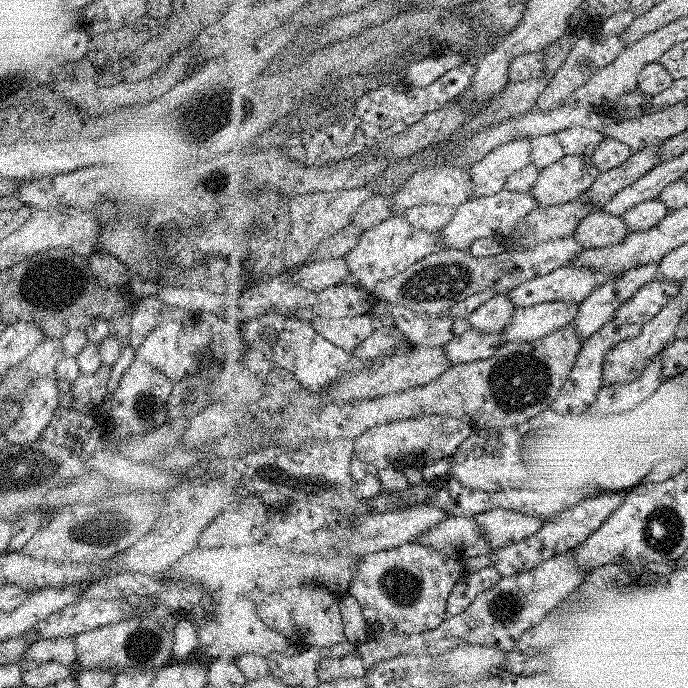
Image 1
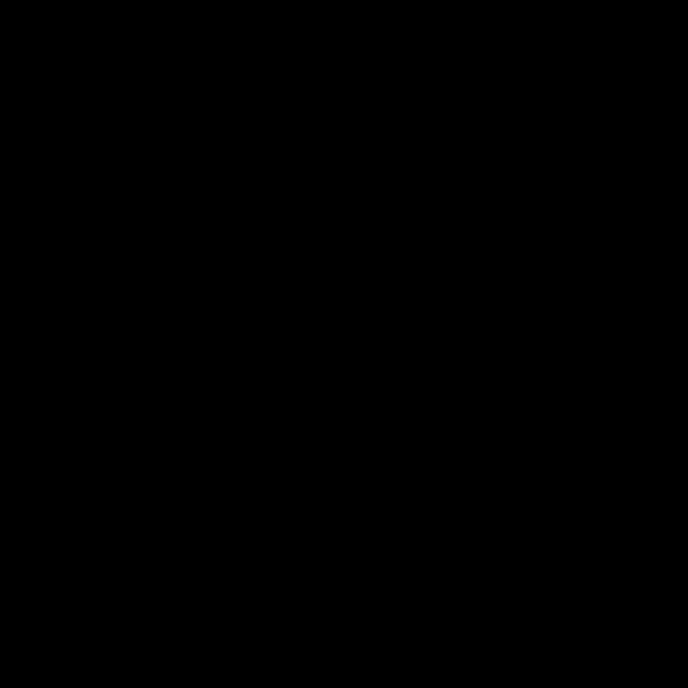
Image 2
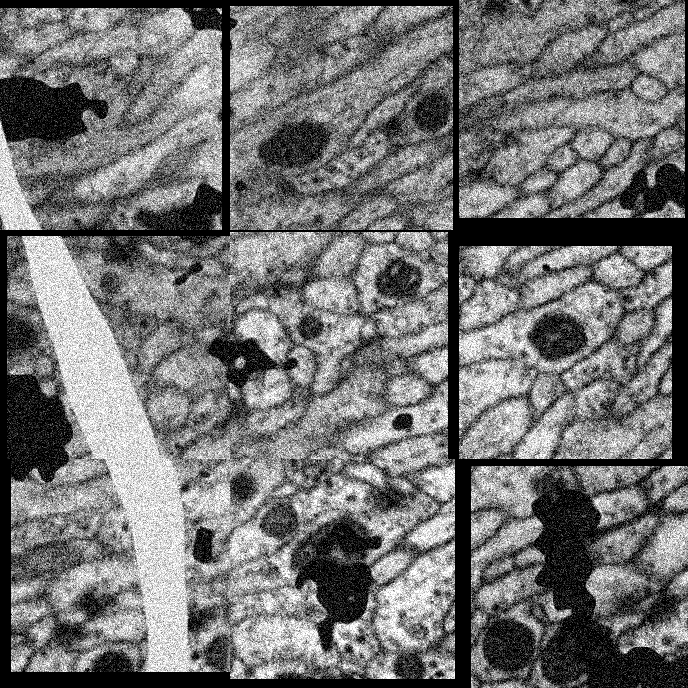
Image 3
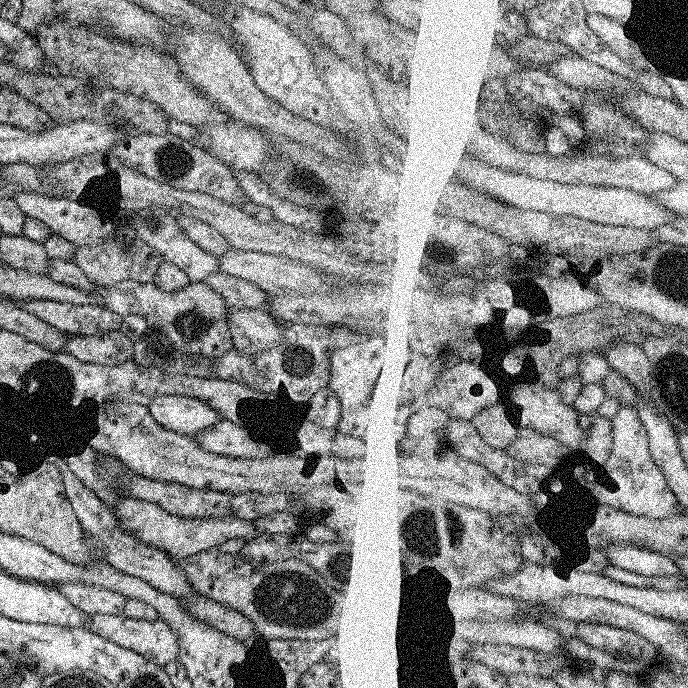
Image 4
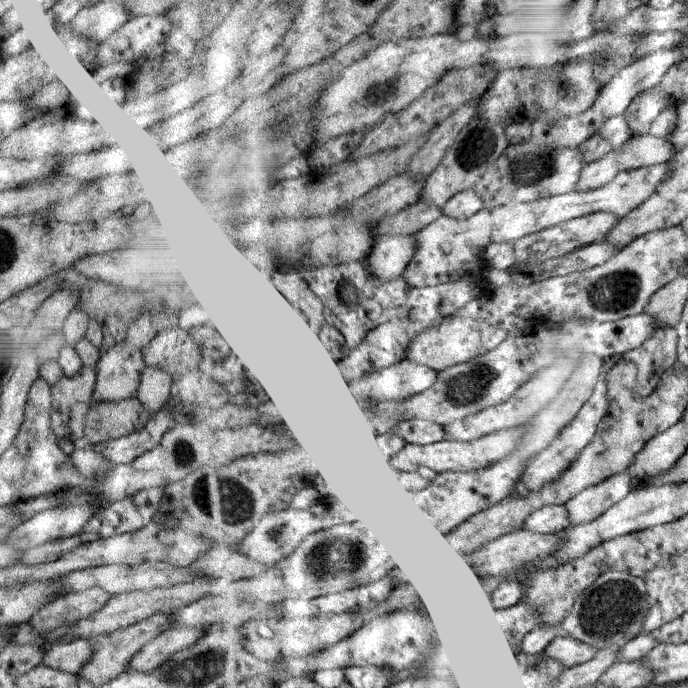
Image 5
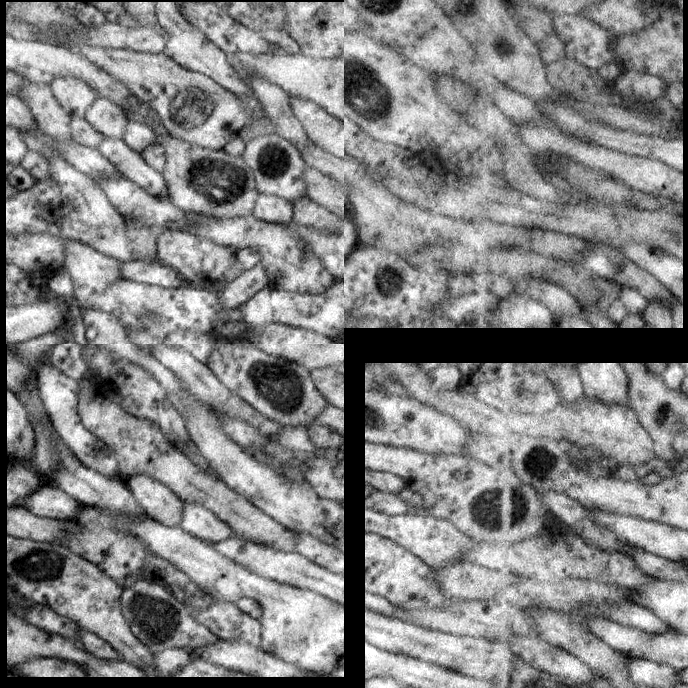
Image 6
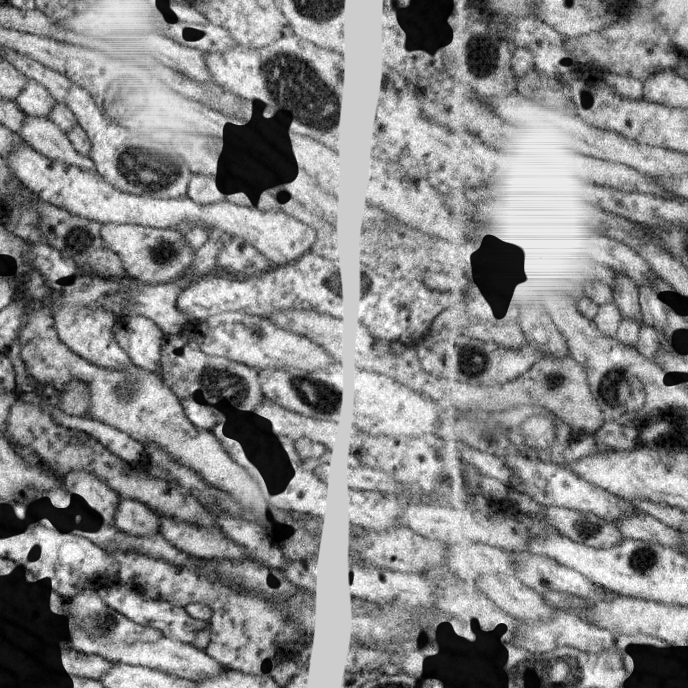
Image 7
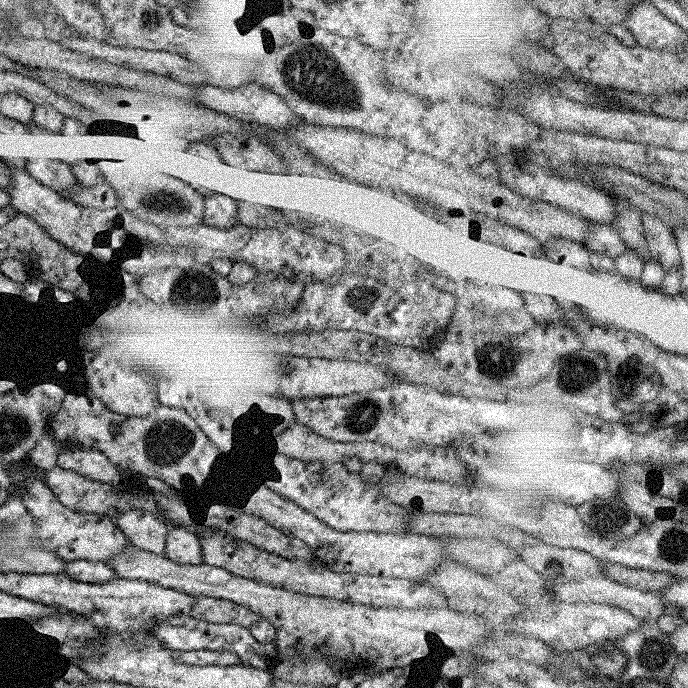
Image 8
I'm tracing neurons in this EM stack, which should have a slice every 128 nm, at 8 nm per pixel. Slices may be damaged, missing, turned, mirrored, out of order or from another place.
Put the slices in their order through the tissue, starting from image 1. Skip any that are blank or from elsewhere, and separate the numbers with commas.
1, 3, 4, 5, 6, 7, 8

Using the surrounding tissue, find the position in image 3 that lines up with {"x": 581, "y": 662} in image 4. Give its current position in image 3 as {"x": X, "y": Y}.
{"x": 63, "y": 629}

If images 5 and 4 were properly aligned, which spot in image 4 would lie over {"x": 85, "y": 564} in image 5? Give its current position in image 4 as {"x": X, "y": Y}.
{"x": 588, "y": 591}

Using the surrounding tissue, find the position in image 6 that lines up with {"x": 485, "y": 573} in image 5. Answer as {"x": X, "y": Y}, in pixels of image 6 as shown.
{"x": 271, "y": 583}

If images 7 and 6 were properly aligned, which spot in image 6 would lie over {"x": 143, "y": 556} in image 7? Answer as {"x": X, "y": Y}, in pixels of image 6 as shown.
{"x": 201, "y": 551}

